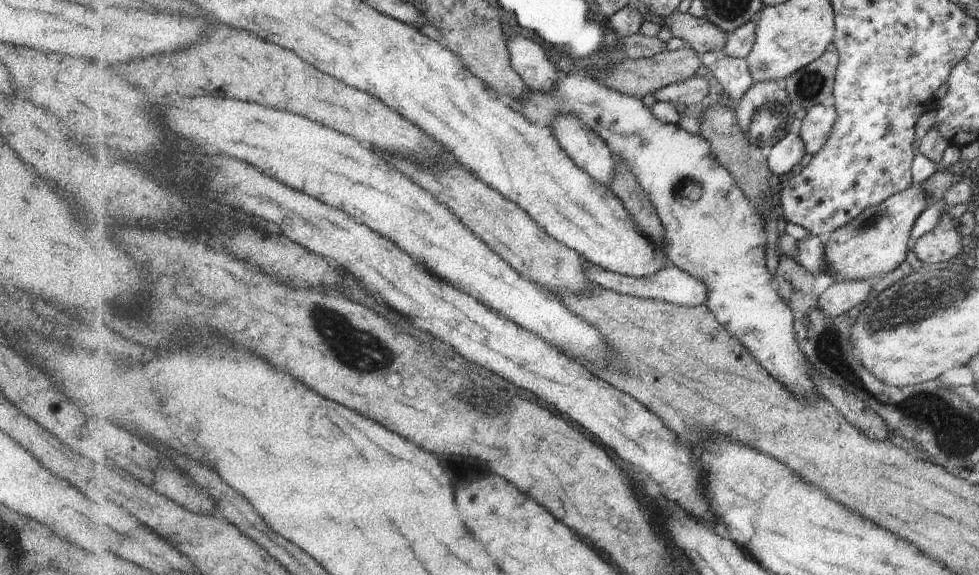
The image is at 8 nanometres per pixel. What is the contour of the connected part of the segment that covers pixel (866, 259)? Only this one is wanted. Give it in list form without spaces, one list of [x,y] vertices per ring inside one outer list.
[[[911,184],[909,189],[901,193],[894,194],[887,198],[885,202],[865,209],[854,221],[842,226],[839,230],[833,231],[824,238],[824,249],[826,256],[826,266],[831,270],[830,274],[835,277],[844,277],[845,281],[874,280],[879,274],[887,274],[897,268],[903,260],[910,247],[909,235],[914,220],[921,214],[926,206],[928,198],[923,186]]]

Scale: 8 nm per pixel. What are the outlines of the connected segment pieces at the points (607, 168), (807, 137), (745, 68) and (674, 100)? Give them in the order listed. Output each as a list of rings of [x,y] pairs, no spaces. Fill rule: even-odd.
[[[573,113],[557,115],[556,121],[552,122],[552,129],[567,154],[597,182],[610,188],[615,176],[612,148]]]
[[[833,103],[817,105],[807,111],[796,130],[803,139],[808,153],[815,156],[823,150],[837,120],[838,111]]]
[[[723,56],[711,71],[735,109],[755,83],[747,59]]]
[[[703,77],[689,79],[682,83],[675,83],[654,93],[654,98],[659,103],[671,104],[699,104],[699,102],[706,102],[709,99],[709,86],[707,80]]]

